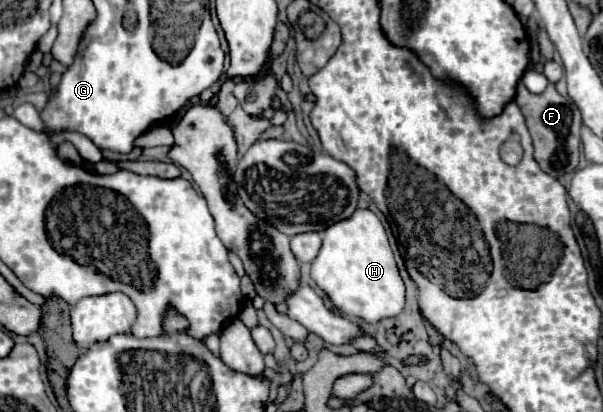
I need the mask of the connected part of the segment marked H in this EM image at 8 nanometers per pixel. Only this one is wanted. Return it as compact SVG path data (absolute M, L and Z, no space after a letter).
M357 208L347 220L339 220L339 224L323 230L323 246L311 264L311 278L327 292L335 308L371 324L397 316L405 304L405 284L399 276L385 228L369 208Z

